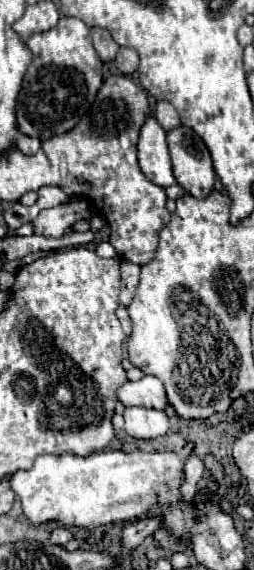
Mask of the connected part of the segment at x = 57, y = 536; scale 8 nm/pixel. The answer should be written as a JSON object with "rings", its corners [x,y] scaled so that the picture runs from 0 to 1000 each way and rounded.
{"rings":[[[228,923],[228,926],[205,930],[205,944],[197,944],[197,951],[205,951],[205,954],[236,954],[236,958],[252,958],[283,940],[291,940],[291,937],[283,937],[276,926],[260,926],[260,923]]]}

